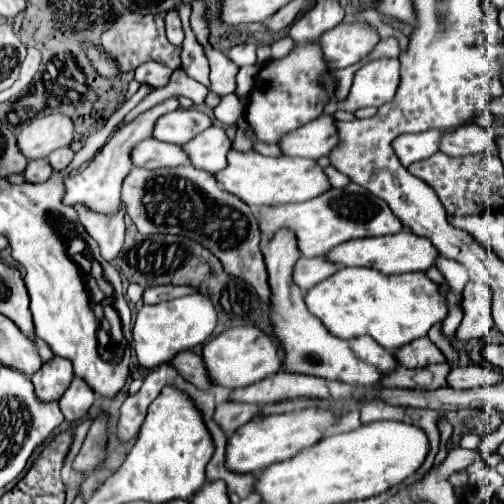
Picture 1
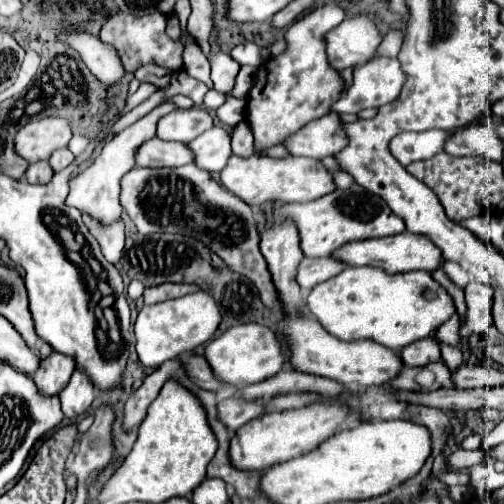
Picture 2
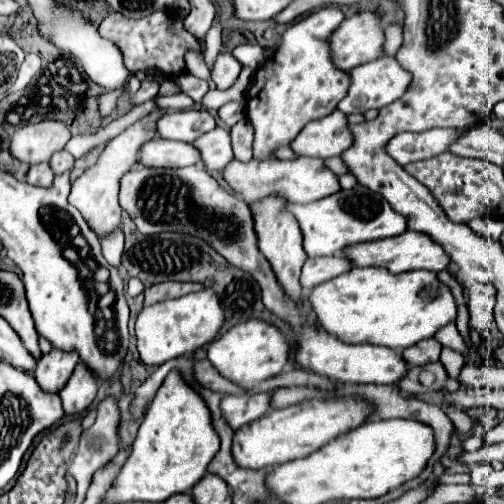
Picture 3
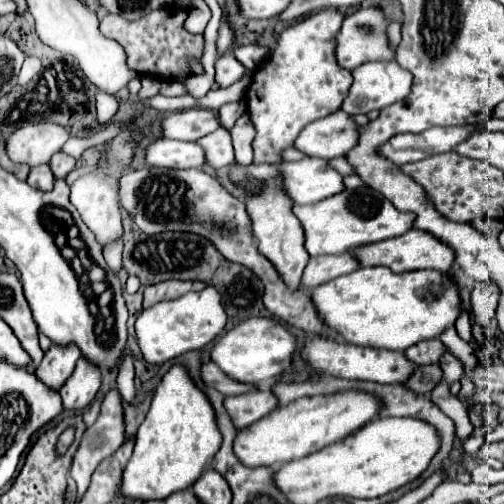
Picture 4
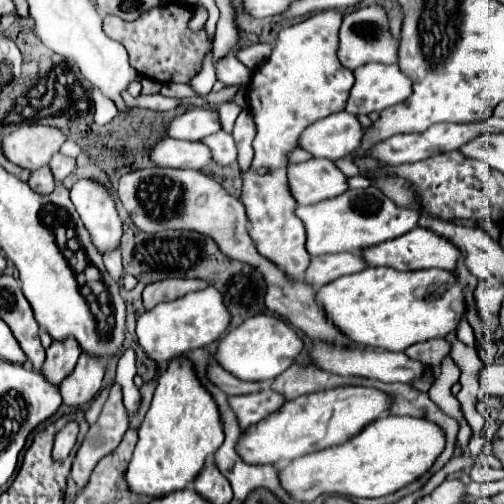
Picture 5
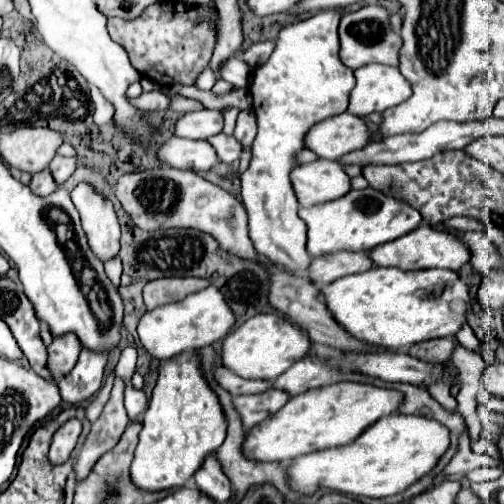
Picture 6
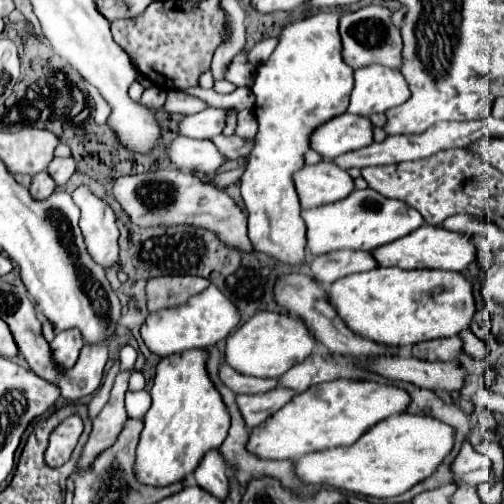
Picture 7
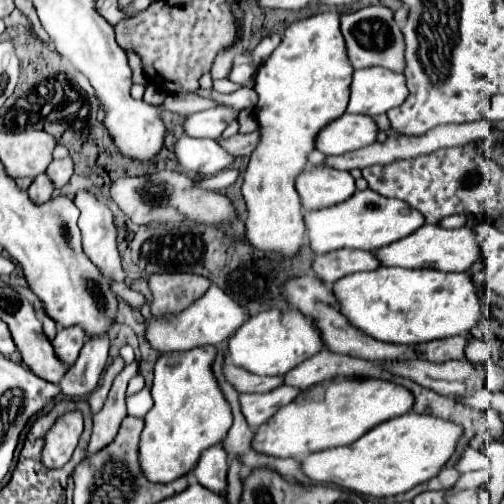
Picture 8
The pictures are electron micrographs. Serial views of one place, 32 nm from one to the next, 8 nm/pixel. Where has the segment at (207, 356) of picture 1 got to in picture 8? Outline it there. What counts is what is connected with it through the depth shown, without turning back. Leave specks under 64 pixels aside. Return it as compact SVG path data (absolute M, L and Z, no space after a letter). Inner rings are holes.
M284 308L284 310L258 312L248 322L244 322L236 330L236 334L228 338L228 356L234 366L244 368L250 374L284 376L294 366L320 352L322 346L324 344L316 340L316 332L312 332L312 324L308 324L308 320L300 316L300 312Z

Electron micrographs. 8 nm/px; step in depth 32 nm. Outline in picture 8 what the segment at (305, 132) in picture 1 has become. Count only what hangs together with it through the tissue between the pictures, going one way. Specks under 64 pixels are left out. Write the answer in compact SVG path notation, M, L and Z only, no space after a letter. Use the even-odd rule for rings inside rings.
M346 112L318 132L314 146L324 156L338 156L348 150L358 150L368 144L374 144L376 132L378 128L372 118Z

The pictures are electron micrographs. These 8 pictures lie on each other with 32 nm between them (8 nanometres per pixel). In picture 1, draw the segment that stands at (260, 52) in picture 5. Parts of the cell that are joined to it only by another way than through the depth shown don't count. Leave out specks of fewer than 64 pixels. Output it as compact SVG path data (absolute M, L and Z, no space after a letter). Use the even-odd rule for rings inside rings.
M238 44L228 50L226 54L238 68L250 66L256 62L256 44Z

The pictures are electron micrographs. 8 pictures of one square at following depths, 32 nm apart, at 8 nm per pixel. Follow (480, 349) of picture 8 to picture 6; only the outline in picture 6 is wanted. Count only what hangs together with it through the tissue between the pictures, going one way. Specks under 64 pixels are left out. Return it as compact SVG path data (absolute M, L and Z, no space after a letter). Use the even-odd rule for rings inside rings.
M464 324L464 326L460 328L460 332L456 332L456 338L460 340L460 344L462 344L464 348L474 350L474 352L480 354L480 340L476 338L476 334L472 332L472 328L470 328L468 324Z

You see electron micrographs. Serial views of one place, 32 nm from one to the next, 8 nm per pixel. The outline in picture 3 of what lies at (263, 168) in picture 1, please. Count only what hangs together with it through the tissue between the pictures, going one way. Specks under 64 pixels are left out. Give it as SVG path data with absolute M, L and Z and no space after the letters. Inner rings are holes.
M252 158L250 162L240 162L232 160L224 172L222 172L226 184L242 196L248 204L260 202L268 196L280 196L288 202L296 204L306 204L312 200L320 200L332 192L340 190L338 176L330 172L320 158L294 158L294 160L256 160Z

